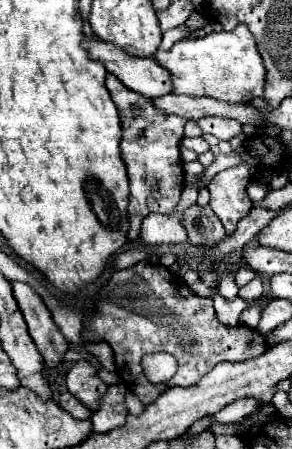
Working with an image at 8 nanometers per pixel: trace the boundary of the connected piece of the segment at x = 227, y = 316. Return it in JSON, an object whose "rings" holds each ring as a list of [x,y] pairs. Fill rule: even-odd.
{"rings":[[[212,288],[210,298],[212,298],[212,302],[214,302],[214,310],[216,310],[218,320],[220,320],[222,324],[226,324],[226,326],[236,326],[240,314],[242,314],[246,308],[250,308],[250,306],[260,306],[260,300],[246,302],[246,300],[242,300],[242,298],[238,298],[238,296],[228,302],[228,300],[218,292],[218,288]]]}

